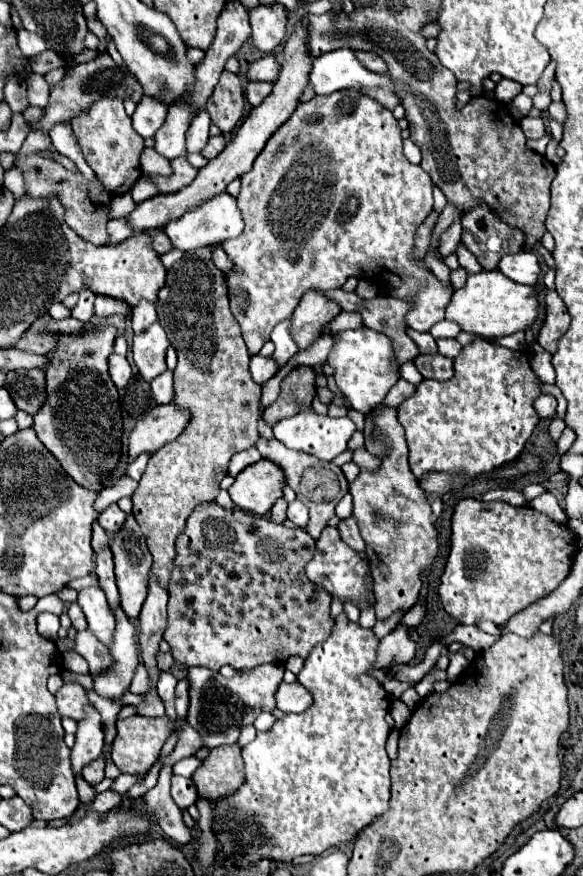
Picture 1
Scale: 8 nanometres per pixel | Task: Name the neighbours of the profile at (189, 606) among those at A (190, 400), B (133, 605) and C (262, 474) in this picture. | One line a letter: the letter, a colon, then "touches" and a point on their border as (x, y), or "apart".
A: touches (178, 534)
B: apart
C: touches (249, 511)

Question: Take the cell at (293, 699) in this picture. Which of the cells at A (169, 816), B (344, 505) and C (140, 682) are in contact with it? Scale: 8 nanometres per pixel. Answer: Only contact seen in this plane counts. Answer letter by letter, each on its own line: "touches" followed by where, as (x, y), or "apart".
A: apart
B: apart
C: apart

